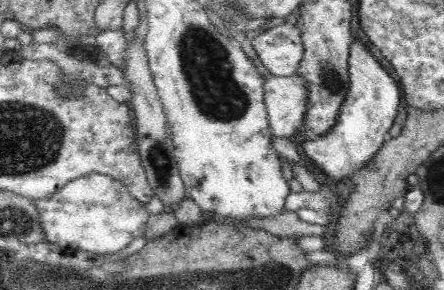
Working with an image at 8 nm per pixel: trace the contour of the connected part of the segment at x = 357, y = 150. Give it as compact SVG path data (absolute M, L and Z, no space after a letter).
M354 40L351 46L348 73L350 87L340 106L335 124L325 134L302 144L303 152L309 156L313 166L325 176L329 176L331 182L338 183L341 183L343 178L351 178L357 168L363 168L377 154L388 138L387 134L401 104L399 84L358 40Z

